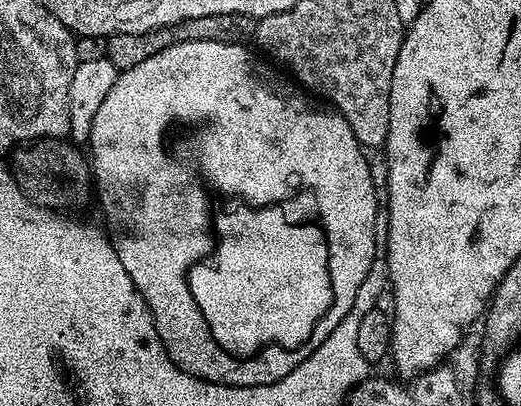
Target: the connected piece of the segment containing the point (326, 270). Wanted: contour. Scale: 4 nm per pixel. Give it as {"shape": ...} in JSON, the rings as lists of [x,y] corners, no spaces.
{"shape":[[[187,41],[163,49],[151,57],[147,57],[147,61],[139,61],[139,65],[134,65],[132,69],[118,74],[115,85],[108,90],[103,105],[99,106],[87,142],[87,155],[91,160],[91,179],[95,184],[95,195],[97,191],[97,199],[101,202],[101,211],[105,214],[104,230],[109,236],[109,242],[115,249],[115,253],[119,253],[119,261],[123,261],[123,269],[127,269],[127,277],[131,277],[135,289],[149,307],[163,349],[180,371],[186,371],[200,379],[206,379],[212,383],[222,383],[228,387],[267,385],[287,377],[287,373],[291,373],[291,369],[295,369],[303,360],[311,357],[311,353],[315,353],[315,349],[319,349],[319,345],[323,345],[323,341],[331,333],[331,329],[335,329],[335,325],[339,325],[339,321],[343,321],[343,317],[355,301],[355,293],[359,293],[359,285],[363,285],[363,277],[367,277],[367,269],[371,269],[371,261],[375,261],[375,209],[379,198],[375,193],[375,181],[371,181],[370,156],[367,154],[366,148],[362,147],[361,142],[355,137],[351,125],[347,125],[345,118],[328,106],[316,107],[312,103],[314,100],[296,82],[290,81],[288,78],[285,78],[286,80],[280,79],[272,71],[274,68],[268,62],[265,62],[266,64],[260,63],[249,50],[248,46],[240,43]]]}

